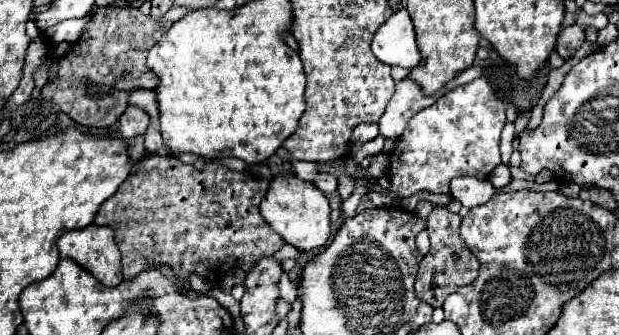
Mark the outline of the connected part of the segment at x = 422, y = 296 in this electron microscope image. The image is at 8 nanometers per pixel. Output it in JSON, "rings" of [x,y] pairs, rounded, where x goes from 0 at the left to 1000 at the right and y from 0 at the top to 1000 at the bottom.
{"rings":[[[703,615],[690,651],[696,746],[677,782],[677,812],[670,830],[670,878],[677,896],[690,901],[700,919],[716,913],[719,890],[738,872],[745,854],[758,854],[771,830],[771,812],[774,812],[774,782],[767,776],[767,764],[758,752],[758,740],[745,716],[742,675],[745,675],[745,645],[725,633],[716,615]]]}

